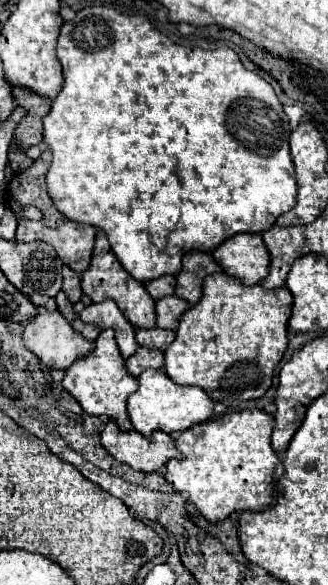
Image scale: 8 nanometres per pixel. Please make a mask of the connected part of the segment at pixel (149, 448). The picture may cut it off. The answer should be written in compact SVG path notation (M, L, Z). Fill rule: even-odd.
M109 421L101 431L101 441L117 461L145 473L157 471L169 459L179 455L175 449L175 439L169 433L155 431L151 437L143 437L137 431L123 433L113 421Z

